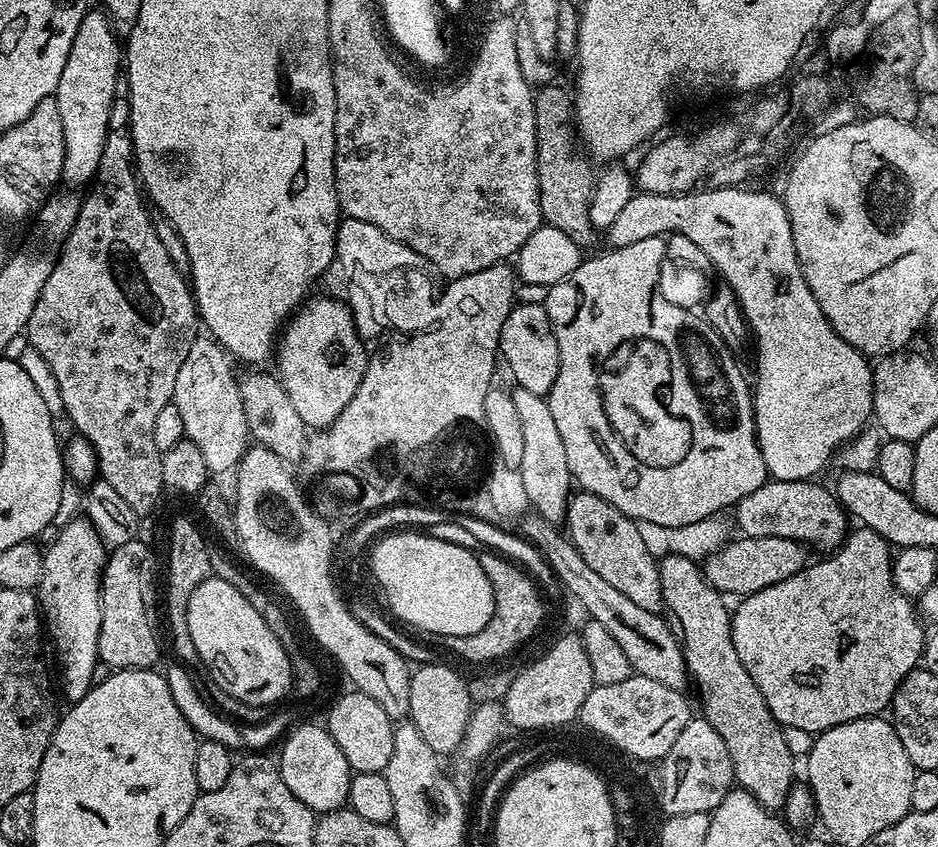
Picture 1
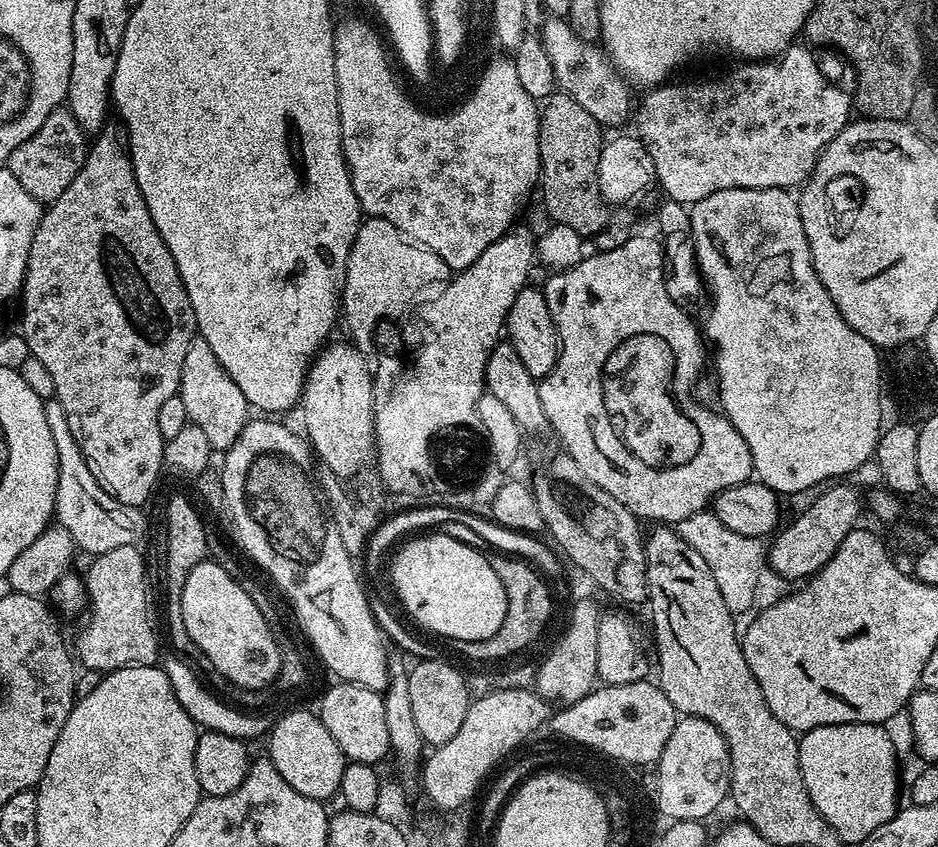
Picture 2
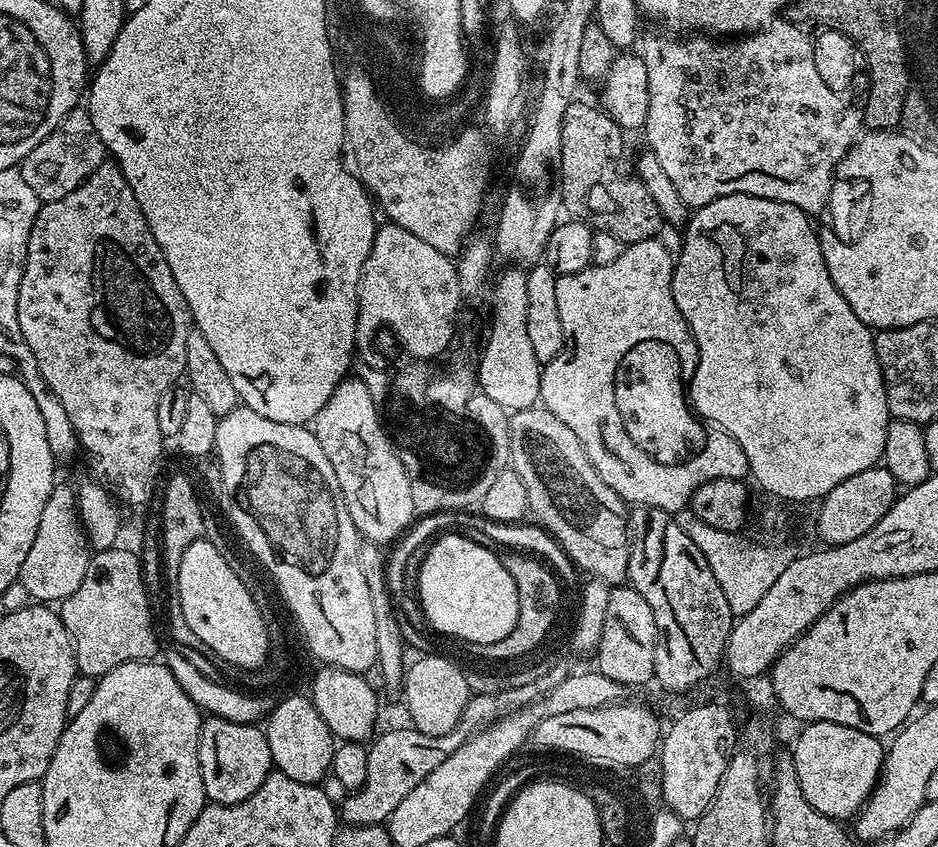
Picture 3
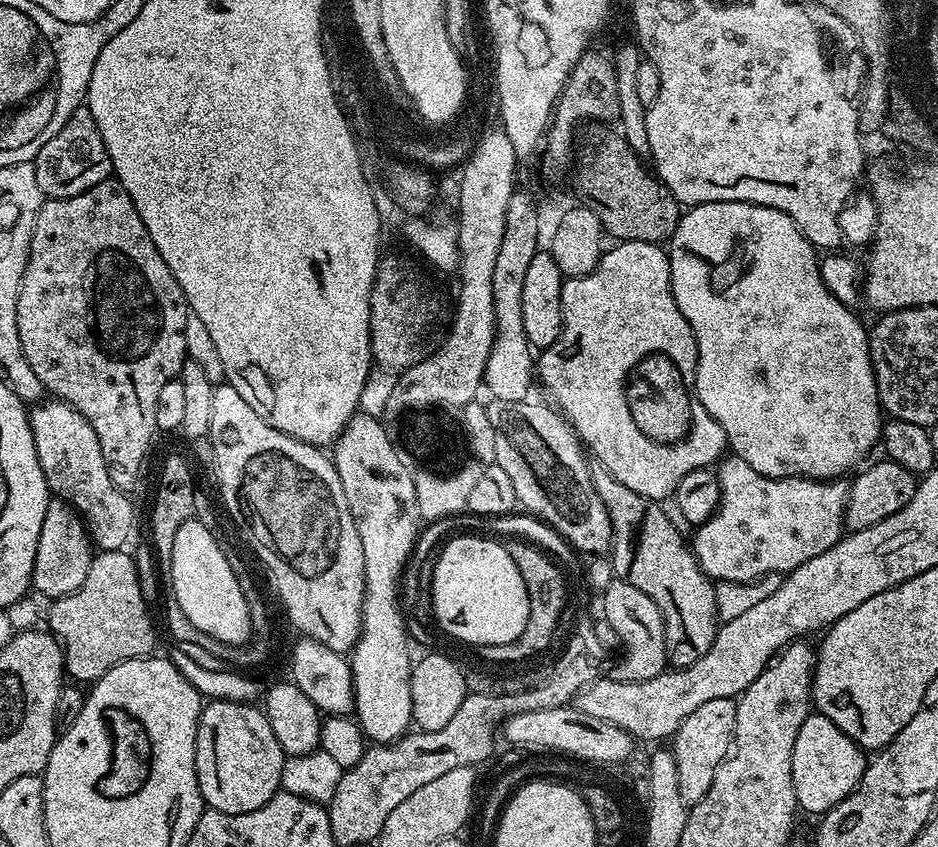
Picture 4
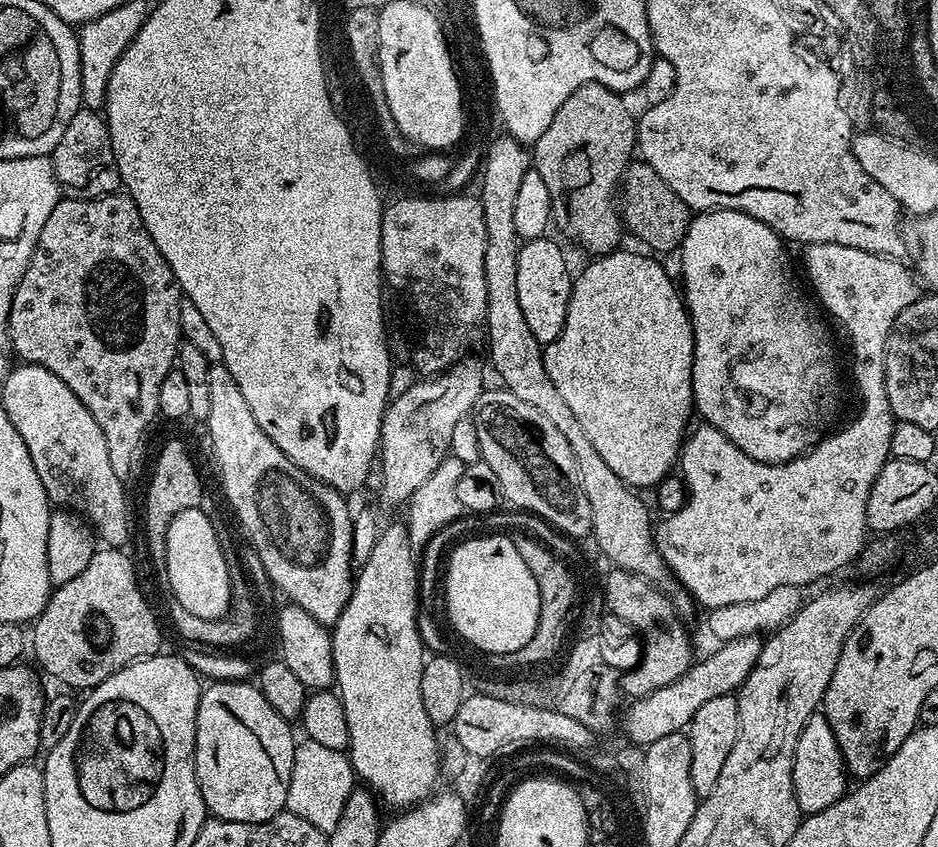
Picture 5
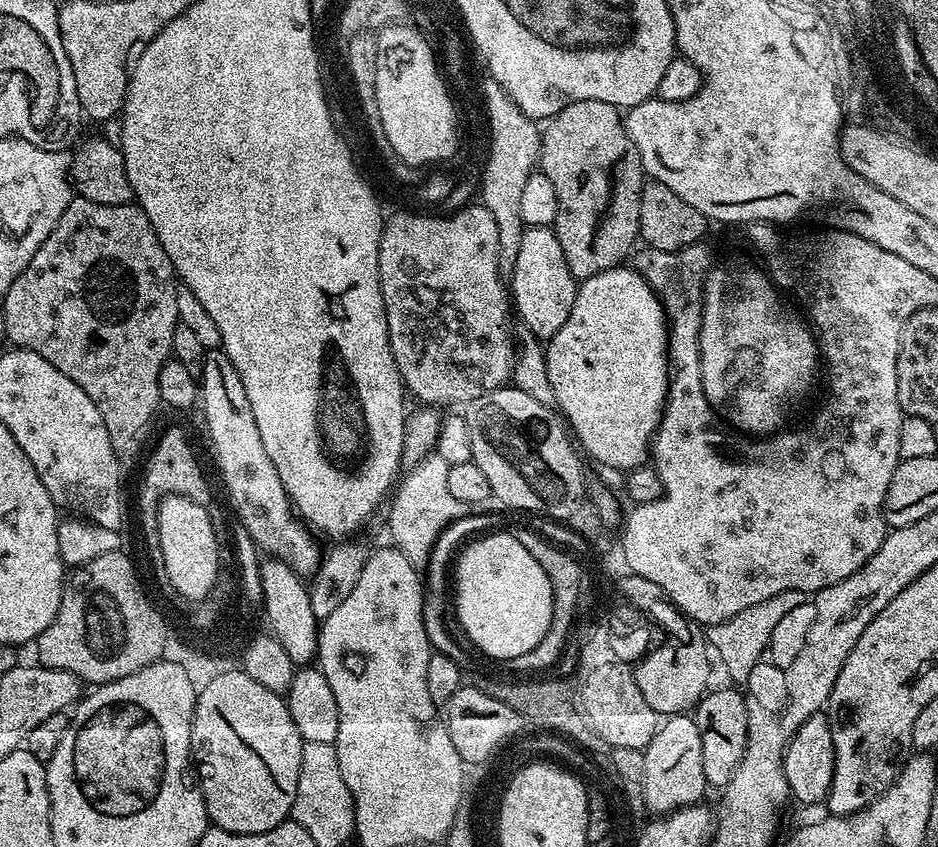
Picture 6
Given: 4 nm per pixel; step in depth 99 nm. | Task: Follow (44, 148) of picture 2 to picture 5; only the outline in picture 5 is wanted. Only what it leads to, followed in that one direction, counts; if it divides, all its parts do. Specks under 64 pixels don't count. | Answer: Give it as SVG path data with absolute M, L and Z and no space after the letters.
M81 106L70 118L70 126L62 134L58 146L50 154L54 178L61 189L68 188L73 197L96 200L99 196L111 196L121 187L118 162L114 162L114 146L110 142L108 122L95 108Z

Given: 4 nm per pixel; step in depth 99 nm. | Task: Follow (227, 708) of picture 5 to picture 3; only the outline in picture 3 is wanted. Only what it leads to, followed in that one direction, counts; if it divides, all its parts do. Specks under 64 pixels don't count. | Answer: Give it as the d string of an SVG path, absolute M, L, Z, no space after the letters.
M211 715L200 725L198 762L204 795L213 804L237 804L250 798L274 768L268 733L263 727Z

